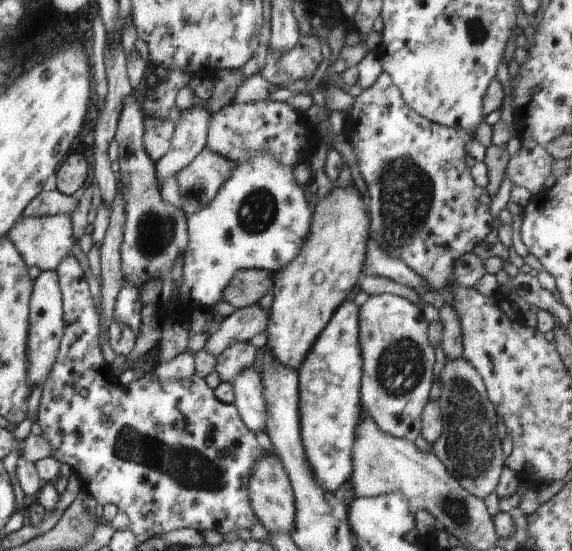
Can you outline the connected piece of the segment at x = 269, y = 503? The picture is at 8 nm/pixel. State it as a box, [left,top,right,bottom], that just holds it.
[248,453,296,535]

